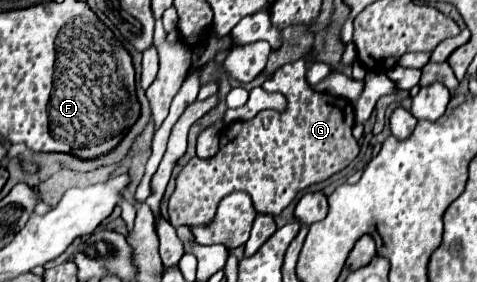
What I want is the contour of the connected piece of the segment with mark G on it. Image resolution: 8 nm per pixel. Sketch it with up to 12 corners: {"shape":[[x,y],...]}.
{"shape":[[284,64],[286,96],[226,126],[168,198],[174,228],[206,226],[244,190],[280,214],[358,156],[352,104]]}

